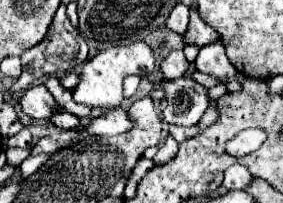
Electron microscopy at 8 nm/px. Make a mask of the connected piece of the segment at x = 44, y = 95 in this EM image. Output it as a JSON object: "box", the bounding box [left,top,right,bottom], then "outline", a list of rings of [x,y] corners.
{"box":[20,85,58,119],"outline":[[[34,85],[24,91],[20,99],[22,111],[32,119],[50,119],[52,111],[56,111],[58,103],[50,95],[50,91],[44,85]]]}

